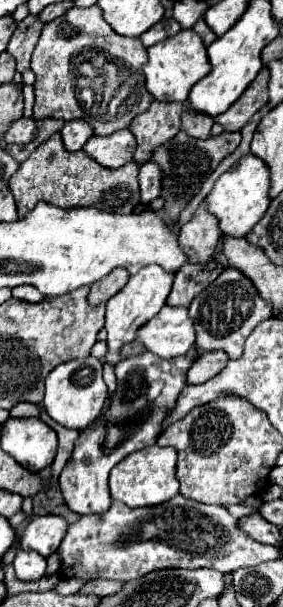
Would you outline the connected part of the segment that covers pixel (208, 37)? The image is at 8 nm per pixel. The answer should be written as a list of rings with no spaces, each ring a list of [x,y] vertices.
[[[198,20],[198,24],[194,26],[194,30],[198,32],[198,36],[202,38],[202,42],[204,42],[206,46],[210,46],[210,44],[216,40],[216,34],[206,26],[206,22],[204,22],[204,20]]]

